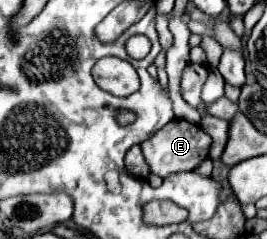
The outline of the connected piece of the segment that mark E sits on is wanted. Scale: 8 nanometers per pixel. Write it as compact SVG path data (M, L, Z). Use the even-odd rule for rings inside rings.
M173 119L163 129L159 129L155 135L151 135L147 141L143 141L141 149L143 149L143 157L145 157L151 173L165 179L173 173L197 169L199 163L203 159L207 159L209 145L211 145L211 137L207 137L207 133L201 131L201 127L195 127L183 119Z

